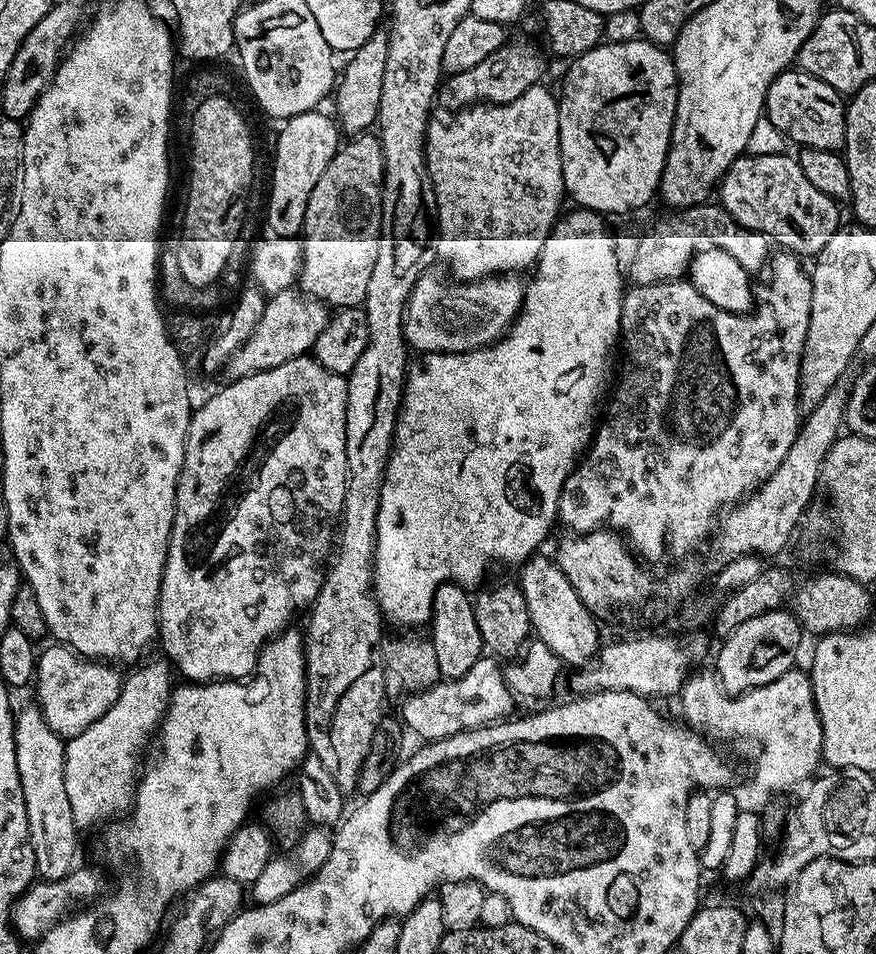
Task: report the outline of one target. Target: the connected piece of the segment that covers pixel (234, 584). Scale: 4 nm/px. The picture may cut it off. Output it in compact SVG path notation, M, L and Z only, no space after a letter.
M305 354L294 358L290 362L282 362L282 366L274 366L270 370L262 370L250 374L241 380L233 380L225 383L221 392L216 392L204 405L197 407L192 414L192 421L188 423L188 439L184 441L184 465L180 471L180 479L176 481L176 513L172 523L172 533L168 539L168 557L160 583L160 601L156 607L156 618L158 621L158 644L164 647L163 655L168 658L171 667L177 673L184 675L183 679L188 682L211 682L213 680L244 680L256 671L256 660L260 657L260 649L272 639L279 636L281 632L289 627L292 620L292 607L307 609L320 592L324 584L324 573L326 565L330 560L330 553L334 548L334 533L338 528L338 521L341 519L344 510L344 499L348 489L348 467L346 466L346 394L348 393L348 382L345 377L326 370L311 355Z

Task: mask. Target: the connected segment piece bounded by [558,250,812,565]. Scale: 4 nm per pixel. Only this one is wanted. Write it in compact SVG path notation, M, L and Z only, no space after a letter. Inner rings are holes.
M780 250L777 253L777 256L775 253L771 257L770 268L773 268L780 276L788 276L788 292L784 292L784 288L780 284L757 283L754 288L754 311L751 314L722 310L718 306L714 306L714 302L706 302L706 298L702 298L702 294L698 294L694 285L684 278L640 282L637 283L637 288L629 287L625 291L620 322L622 352L624 348L624 369L621 372L619 369L618 379L615 381L614 391L611 393L610 403L606 408L606 415L597 427L586 455L572 469L572 473L568 475L568 481L564 483L564 493L560 495L558 502L558 510L560 511L558 520L561 525L564 523L566 527L572 528L568 530L576 534L595 532L607 526L609 529L619 532L649 565L672 563L675 565L680 562L675 562L675 560L690 555L704 539L707 541L713 535L718 524L717 517L725 509L755 492L760 485L766 483L770 474L774 474L774 470L778 470L778 466L782 466L782 458L786 458L786 454L790 454L790 446L794 446L794 438L800 432L802 423L800 363L806 342L806 330L810 326L812 277L809 269L800 265L803 264L801 257L797 256L795 252ZM696 320L704 320L704 340L696 340Z

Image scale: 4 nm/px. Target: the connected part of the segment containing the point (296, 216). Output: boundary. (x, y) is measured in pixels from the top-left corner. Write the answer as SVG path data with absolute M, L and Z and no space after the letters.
M324 110L303 112L283 121L280 137L276 140L276 161L272 164L272 189L268 192L268 229L273 236L301 235L306 218L306 202L314 190L322 170L330 166L337 148L342 143L342 132L337 121Z

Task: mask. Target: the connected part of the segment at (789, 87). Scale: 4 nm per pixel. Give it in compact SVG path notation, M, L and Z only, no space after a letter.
M785 70L779 72L770 82L766 101L766 118L778 126L778 130L789 141L797 140L797 145L817 148L820 152L834 152L844 147L846 122L845 97L836 93L837 85L822 82L808 72Z

